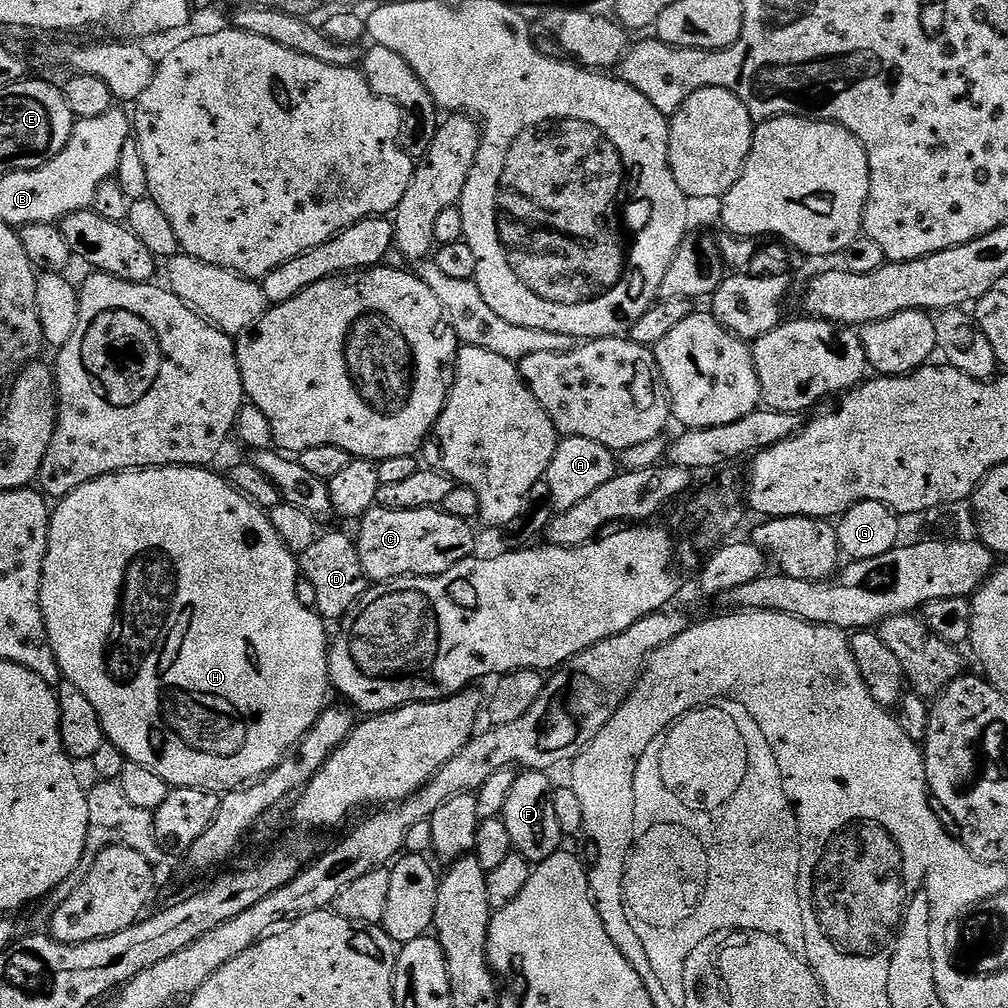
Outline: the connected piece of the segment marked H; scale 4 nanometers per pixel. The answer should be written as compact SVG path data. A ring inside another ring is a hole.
M173 466L171 468L142 468L135 472L115 472L112 476L103 476L94 482L86 482L86 486L78 486L78 490L74 490L69 496L63 497L57 503L60 504L57 508L55 505L50 516L48 549L44 559L44 573L42 574L42 586L40 587L40 605L46 622L48 641L56 655L60 675L67 683L78 686L78 690L82 690L82 694L86 694L90 706L94 706L94 714L98 714L98 722L102 722L105 741L118 746L118 750L122 750L125 761L138 766L146 766L146 770L154 770L154 774L158 774L158 778L165 780L172 788L201 788L207 792L223 794L245 787L249 782L259 780L270 770L274 770L274 766L283 762L284 755L295 748L296 743L306 734L306 730L310 730L310 726L314 726L316 719L323 714L326 707L324 699L327 698L328 692L330 693L330 681L328 679L330 647L326 644L325 621L320 613L313 610L309 605L308 609L300 601L300 592L296 589L296 576L298 580L297 557L278 538L278 532L274 530L272 525L271 515L265 509L259 508L254 502L247 500L225 477L223 480L218 473L208 471L212 470L204 466Z

